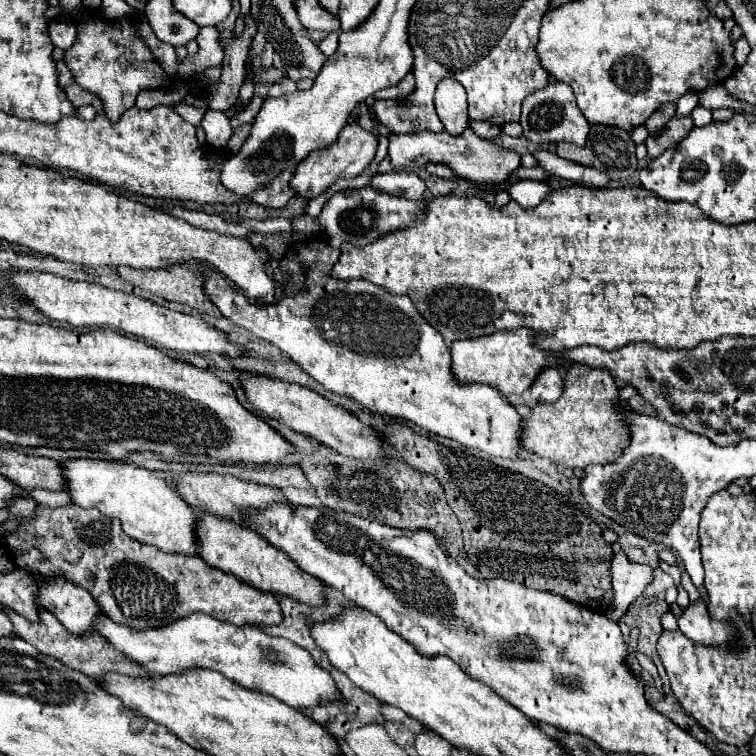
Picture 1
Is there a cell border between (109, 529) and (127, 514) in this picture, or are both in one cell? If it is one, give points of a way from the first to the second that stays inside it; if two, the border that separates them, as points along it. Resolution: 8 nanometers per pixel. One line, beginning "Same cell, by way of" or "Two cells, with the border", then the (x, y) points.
Two cells, with the border (78, 506), (82, 509), (99, 509), (104, 515), (120, 521), (122, 529), (128, 537), (148, 545), (153, 545)

